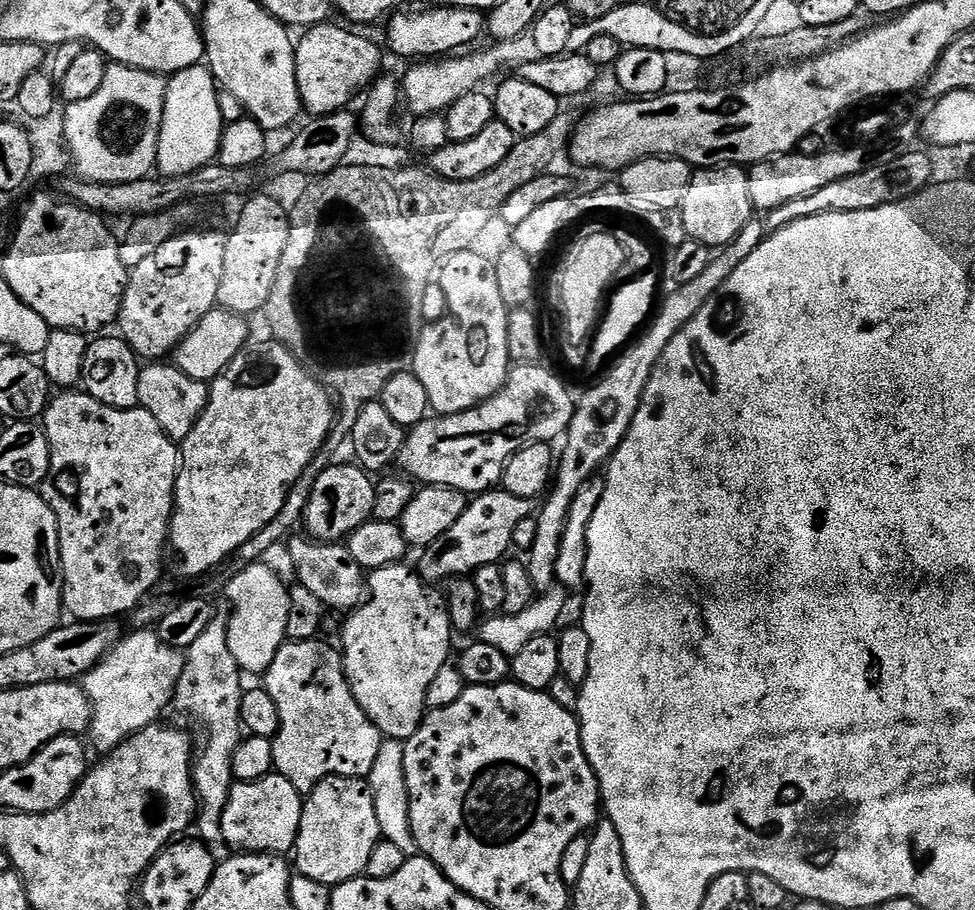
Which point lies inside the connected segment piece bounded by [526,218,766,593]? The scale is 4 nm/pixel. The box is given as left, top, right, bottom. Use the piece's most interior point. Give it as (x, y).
(603, 416)

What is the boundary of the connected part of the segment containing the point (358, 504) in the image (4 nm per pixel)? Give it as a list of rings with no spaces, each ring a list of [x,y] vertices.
[[[349,462],[349,464],[329,463],[312,487],[310,502],[304,511],[302,521],[307,535],[313,540],[323,540],[325,542],[340,542],[347,538],[358,526],[362,526],[366,521],[372,519],[374,510],[374,498],[376,497],[376,484],[373,477],[365,472],[359,464]]]

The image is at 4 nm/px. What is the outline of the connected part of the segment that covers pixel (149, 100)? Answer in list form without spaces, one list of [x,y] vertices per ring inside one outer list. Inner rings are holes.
[[[109,63],[98,91],[82,102],[67,105],[65,110],[64,142],[75,175],[99,184],[145,179],[156,167],[166,90],[165,77],[158,72]]]

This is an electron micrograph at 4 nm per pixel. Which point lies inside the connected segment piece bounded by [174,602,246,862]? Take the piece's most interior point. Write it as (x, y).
(209, 690)

